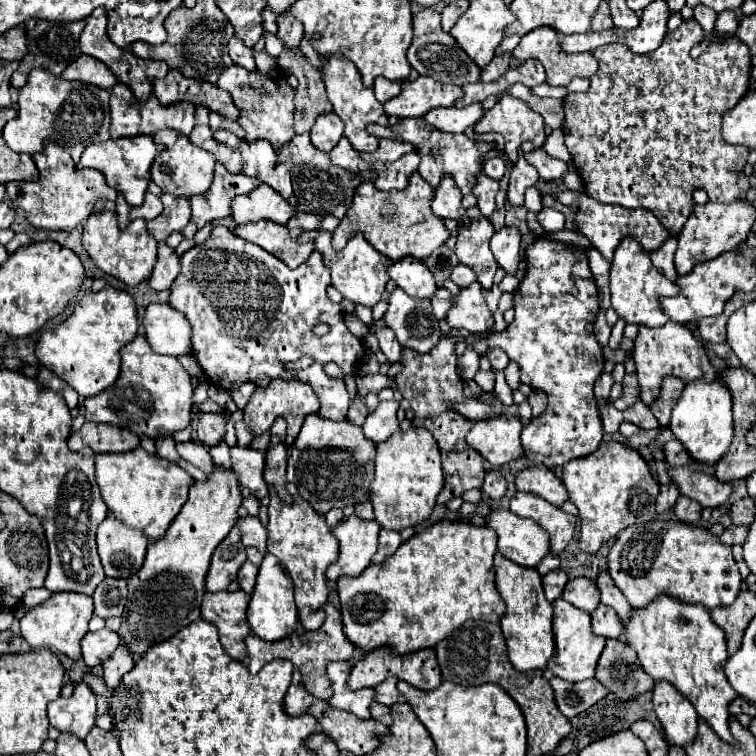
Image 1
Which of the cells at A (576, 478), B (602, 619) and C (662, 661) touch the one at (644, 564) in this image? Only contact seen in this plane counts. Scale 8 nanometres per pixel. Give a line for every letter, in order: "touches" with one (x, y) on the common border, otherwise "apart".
A: touches (631, 526)
B: apart
C: touches (674, 601)

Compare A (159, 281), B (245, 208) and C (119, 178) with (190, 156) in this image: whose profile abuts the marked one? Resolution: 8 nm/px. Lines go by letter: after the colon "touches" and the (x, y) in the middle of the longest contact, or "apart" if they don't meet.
A: apart
B: apart
C: touches (154, 158)

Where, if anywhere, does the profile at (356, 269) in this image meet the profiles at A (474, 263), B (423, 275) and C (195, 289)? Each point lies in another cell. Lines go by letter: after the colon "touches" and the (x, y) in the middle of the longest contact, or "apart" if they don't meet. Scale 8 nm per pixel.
A: apart
B: touches (387, 270)
C: touches (324, 264)

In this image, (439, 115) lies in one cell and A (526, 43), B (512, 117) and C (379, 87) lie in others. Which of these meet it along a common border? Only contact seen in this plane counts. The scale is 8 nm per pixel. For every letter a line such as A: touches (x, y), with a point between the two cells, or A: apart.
A: apart
B: touches (479, 119)
C: apart

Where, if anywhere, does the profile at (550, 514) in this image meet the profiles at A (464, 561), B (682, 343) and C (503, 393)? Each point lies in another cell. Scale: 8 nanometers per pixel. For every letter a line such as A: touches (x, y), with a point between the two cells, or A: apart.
A: apart
B: apart
C: apart

